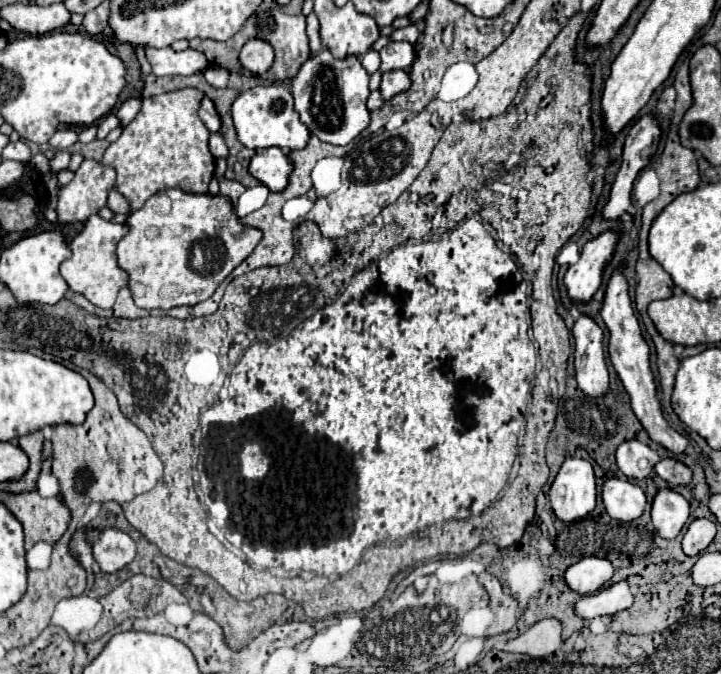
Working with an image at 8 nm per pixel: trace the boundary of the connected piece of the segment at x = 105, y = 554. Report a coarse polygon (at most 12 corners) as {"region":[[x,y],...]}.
{"region":[[105,529],[93,543],[101,571],[115,573],[135,557],[135,541]]}

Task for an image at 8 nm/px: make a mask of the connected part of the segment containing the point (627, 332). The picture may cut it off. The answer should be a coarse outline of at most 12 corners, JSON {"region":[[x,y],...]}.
{"region":[[623,267],[603,299],[611,363],[655,443],[683,453],[687,439],[661,413],[649,345]]}

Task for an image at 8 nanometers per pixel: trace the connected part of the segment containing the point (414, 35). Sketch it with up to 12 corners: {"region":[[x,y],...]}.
{"region":[[415,25],[397,29],[390,39],[417,45],[421,29]]}

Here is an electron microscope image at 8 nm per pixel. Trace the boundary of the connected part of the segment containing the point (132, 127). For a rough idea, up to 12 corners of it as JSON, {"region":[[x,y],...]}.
{"region":[[199,89],[143,99],[101,165],[131,209],[215,171]]}

